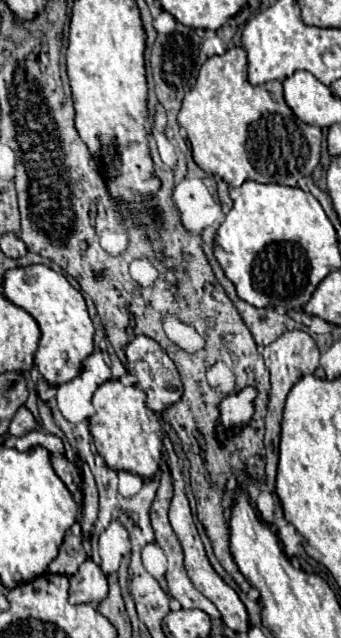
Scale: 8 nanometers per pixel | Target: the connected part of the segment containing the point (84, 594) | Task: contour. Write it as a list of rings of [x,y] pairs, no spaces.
[[[88,558],[80,564],[78,572],[70,576],[70,604],[86,604],[86,602],[102,602],[108,594],[106,574]]]

